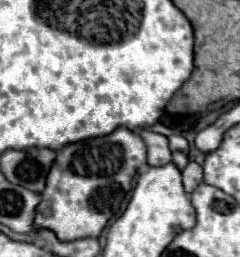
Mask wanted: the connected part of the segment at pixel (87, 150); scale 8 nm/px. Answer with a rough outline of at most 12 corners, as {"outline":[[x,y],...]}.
{"outline":[[126,127],[66,145],[36,227],[98,237],[146,165]]}

